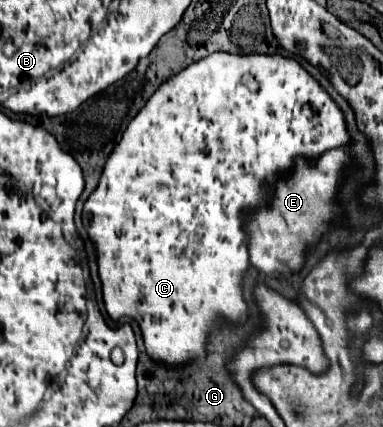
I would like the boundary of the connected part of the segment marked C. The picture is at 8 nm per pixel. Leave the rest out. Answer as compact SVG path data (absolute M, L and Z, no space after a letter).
M214 53L206 59L200 59L186 69L182 69L176 77L168 79L144 105L144 109L130 121L126 133L122 135L116 149L110 153L104 173L96 191L88 197L84 205L84 225L88 229L90 239L98 249L98 271L102 279L104 307L112 320L117 321L123 316L134 317L142 329L144 343L148 355L156 361L168 365L182 365L194 357L204 355L204 341L210 329L218 327L222 319L228 321L244 321L246 319L246 303L242 299L242 275L248 269L248 247L246 235L242 229L242 211L260 205L262 193L272 191L272 183L278 175L284 175L294 157L302 155L308 159L316 159L320 153L332 147L342 147L348 143L348 131L342 119L340 109L328 97L328 93L320 87L320 83L294 59L278 57L278 55L228 55Z

